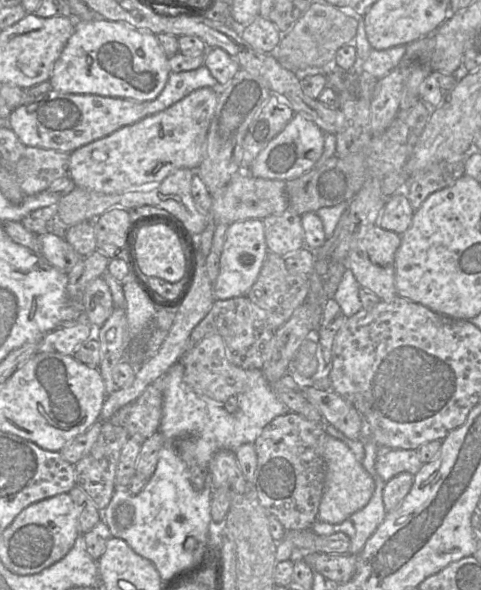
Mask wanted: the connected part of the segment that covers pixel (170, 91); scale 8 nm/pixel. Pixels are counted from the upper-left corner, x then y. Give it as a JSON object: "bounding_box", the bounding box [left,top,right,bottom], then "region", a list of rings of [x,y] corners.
{"bounding_box":[145,65,219,115],"region":[[[205,65],[191,71],[170,73],[168,81],[158,97],[153,101],[145,102],[147,103],[147,115],[165,110],[202,87],[219,89],[218,81]]]}

